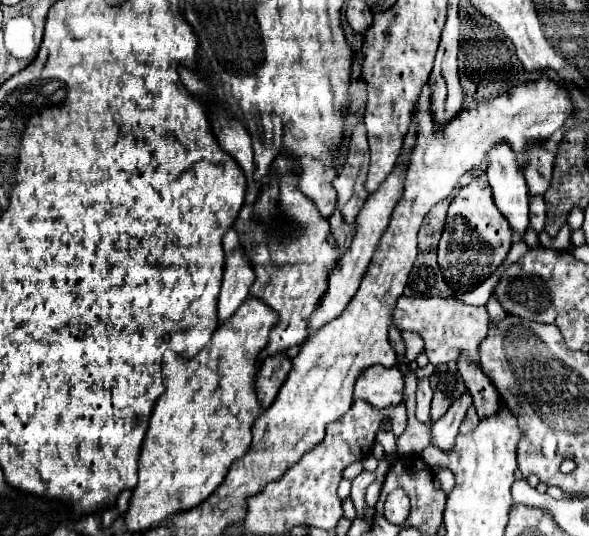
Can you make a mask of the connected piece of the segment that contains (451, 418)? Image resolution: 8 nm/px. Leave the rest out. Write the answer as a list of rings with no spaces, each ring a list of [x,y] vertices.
[[[468,392],[462,394],[456,402],[452,402],[446,416],[436,420],[430,428],[432,446],[436,446],[438,450],[444,450],[444,452],[452,450],[452,442],[456,442],[458,428],[460,428],[460,424],[464,420],[464,414],[470,406],[472,406],[472,396]]]

